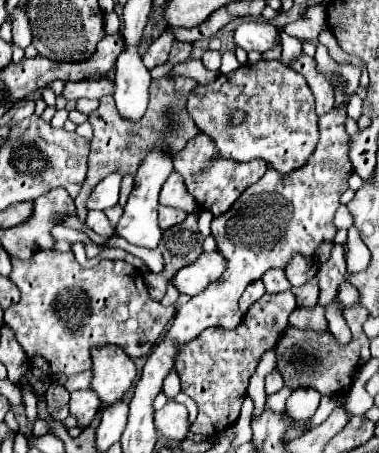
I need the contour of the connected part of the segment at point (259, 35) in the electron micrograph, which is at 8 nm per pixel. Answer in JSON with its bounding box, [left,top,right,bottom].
[233,21,279,53]

